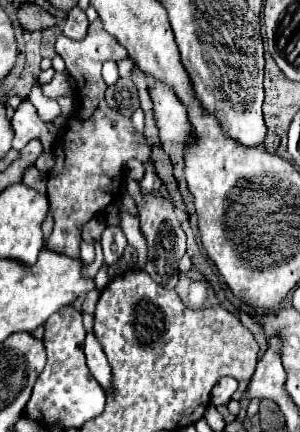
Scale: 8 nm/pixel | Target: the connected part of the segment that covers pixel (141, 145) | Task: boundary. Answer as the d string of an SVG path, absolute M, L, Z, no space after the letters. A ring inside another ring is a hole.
M96 19L88 25L88 33L80 41L72 41L64 35L60 35L54 43L56 53L64 59L66 71L76 81L76 109L66 119L66 125L62 127L60 135L56 137L56 147L52 147L54 153L54 167L46 173L46 185L48 185L48 201L54 215L54 229L46 241L46 247L52 251L58 251L68 257L80 255L80 239L82 239L82 227L102 213L112 201L118 199L120 187L124 183L124 165L130 159L138 159L142 163L150 161L150 143L144 135L140 135L130 117L118 115L116 111L110 111L110 107L104 101L106 83L100 77L102 63L112 59L120 61L126 59L124 47L112 35L108 35L102 27L102 23Z

